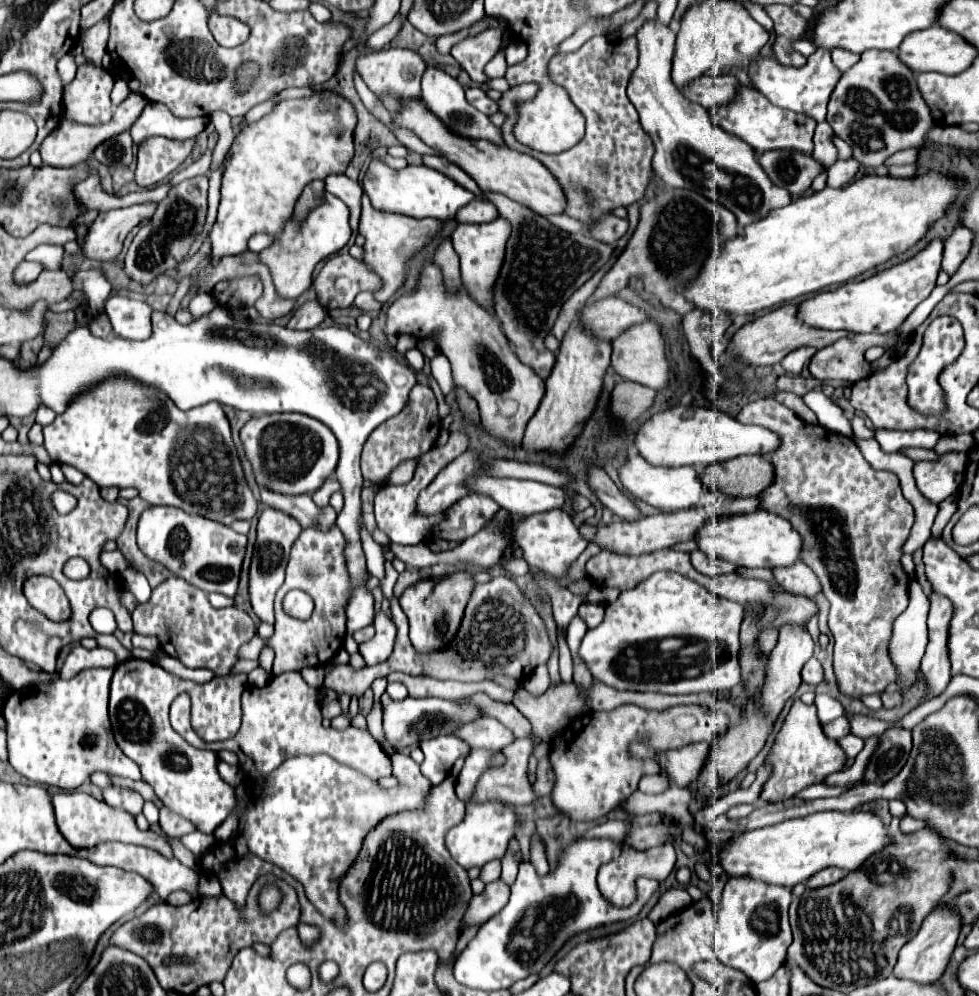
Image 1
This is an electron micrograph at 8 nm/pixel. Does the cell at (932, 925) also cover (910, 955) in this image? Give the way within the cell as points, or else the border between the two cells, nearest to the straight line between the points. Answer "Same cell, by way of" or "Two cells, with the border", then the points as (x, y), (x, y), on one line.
Same cell, by way of (920, 940)

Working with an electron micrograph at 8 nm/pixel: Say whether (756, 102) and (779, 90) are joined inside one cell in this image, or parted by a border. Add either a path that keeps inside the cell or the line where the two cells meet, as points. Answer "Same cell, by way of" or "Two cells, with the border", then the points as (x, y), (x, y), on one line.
Two cells, with the border (754, 87), (776, 107), (810, 116), (817, 123)

